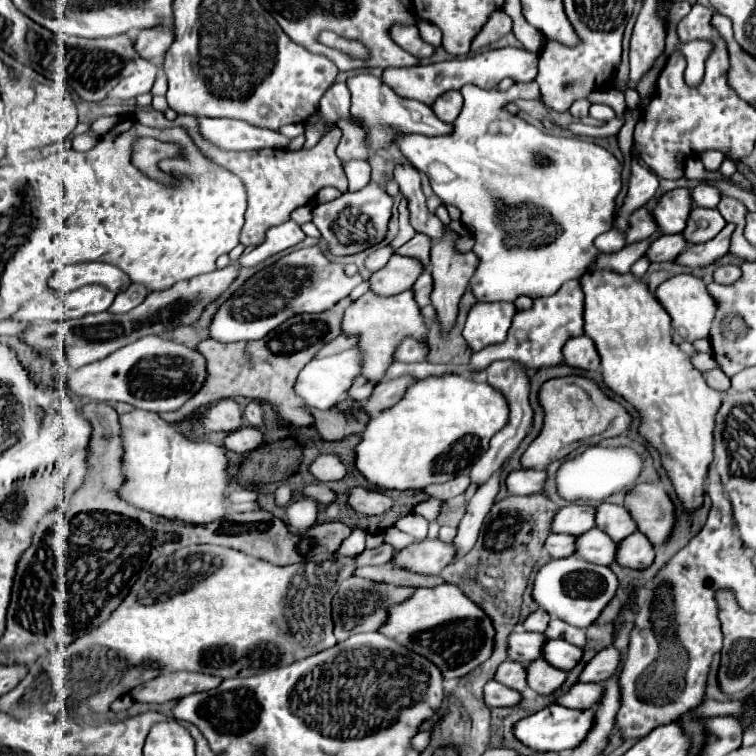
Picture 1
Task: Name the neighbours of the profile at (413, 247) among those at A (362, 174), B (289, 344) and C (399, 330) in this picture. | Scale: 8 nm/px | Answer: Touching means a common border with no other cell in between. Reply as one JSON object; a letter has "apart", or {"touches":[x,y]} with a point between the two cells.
{"A":"apart","B":"apart","C":"apart"}

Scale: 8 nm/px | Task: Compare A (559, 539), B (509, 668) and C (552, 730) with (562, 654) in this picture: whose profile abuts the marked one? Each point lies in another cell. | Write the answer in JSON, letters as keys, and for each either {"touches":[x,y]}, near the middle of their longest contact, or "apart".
{"A":"apart","B":"apart","C":"apart"}

